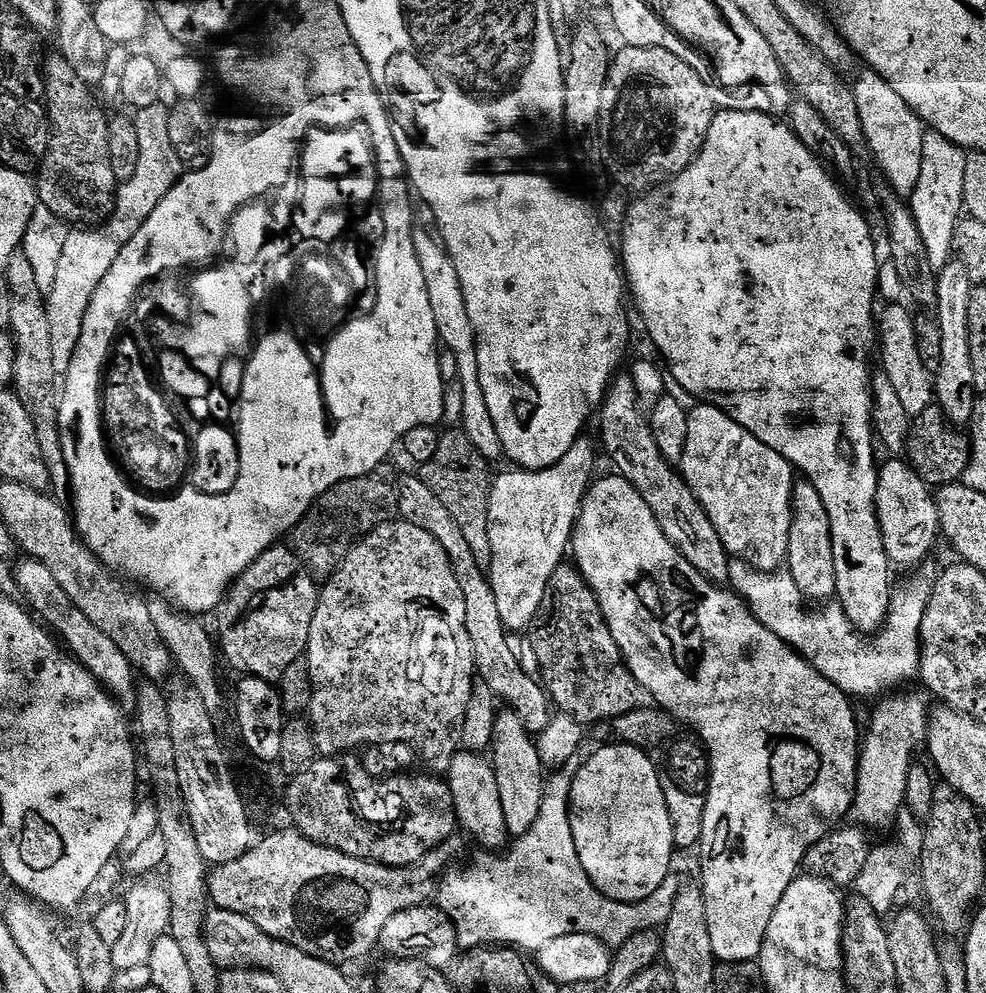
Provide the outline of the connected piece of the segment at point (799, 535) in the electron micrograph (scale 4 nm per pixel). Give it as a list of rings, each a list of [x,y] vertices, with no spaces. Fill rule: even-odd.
[[[800,482],[792,490],[792,521],[790,522],[790,546],[786,571],[794,578],[794,586],[803,594],[805,601],[820,600],[828,602],[836,595],[836,579],[834,578],[834,550],[830,538],[830,514],[826,514],[826,505],[814,486],[807,482]]]

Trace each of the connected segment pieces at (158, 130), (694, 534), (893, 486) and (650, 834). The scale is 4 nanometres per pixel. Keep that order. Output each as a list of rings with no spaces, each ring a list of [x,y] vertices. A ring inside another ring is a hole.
[[[163,103],[146,106],[135,113],[134,119],[138,130],[138,166],[134,166],[134,174],[117,187],[116,205],[107,220],[99,226],[80,226],[69,231],[62,258],[58,261],[54,286],[46,294],[51,351],[54,353],[54,369],[59,374],[70,370],[74,350],[78,350],[78,338],[82,338],[82,322],[86,322],[86,310],[90,310],[90,298],[94,298],[94,290],[98,290],[110,266],[114,266],[122,246],[126,246],[126,242],[130,242],[130,238],[142,230],[142,222],[154,214],[158,202],[170,194],[182,175],[182,162],[170,142],[168,108]]]
[[[617,375],[608,385],[608,391],[604,393],[604,403],[598,409],[598,420],[599,416],[601,440],[599,443],[602,448],[602,443],[604,443],[604,448],[608,451],[613,466],[616,467],[613,469],[628,479],[634,486],[634,490],[638,490],[638,494],[642,494],[642,498],[646,498],[646,506],[650,506],[650,510],[654,510],[654,518],[658,518],[658,526],[662,526],[662,534],[666,534],[666,538],[678,549],[682,558],[686,558],[686,562],[690,562],[690,566],[694,566],[694,570],[698,570],[714,584],[727,585],[730,563],[728,551],[724,549],[722,538],[718,538],[718,530],[714,530],[714,522],[710,522],[710,518],[706,518],[706,510],[702,510],[698,498],[694,498],[683,475],[670,462],[666,462],[662,450],[658,450],[658,442],[654,442],[654,434],[648,425],[645,409],[641,405],[640,395],[634,386],[631,375]]]
[[[888,458],[878,468],[876,513],[882,530],[882,542],[893,565],[920,564],[932,552],[940,536],[938,506],[933,489],[900,458]]]
[[[606,744],[581,763],[578,774],[572,777],[570,806],[570,830],[574,834],[574,850],[578,850],[578,862],[590,878],[590,882],[602,894],[622,904],[636,904],[650,898],[673,871],[672,852],[676,848],[674,830],[670,822],[670,810],[662,794],[662,782],[658,782],[658,770],[651,755],[645,749],[625,744]]]

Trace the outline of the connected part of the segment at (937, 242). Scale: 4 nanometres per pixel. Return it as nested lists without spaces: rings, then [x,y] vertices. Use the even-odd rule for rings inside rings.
[[[925,131],[922,138],[922,174],[918,186],[914,186],[910,197],[910,207],[914,222],[918,222],[918,234],[922,234],[922,246],[926,248],[926,258],[935,272],[940,273],[953,259],[952,243],[956,240],[956,227],[960,224],[960,212],[965,211],[964,186],[966,176],[966,152],[942,138],[942,134]]]

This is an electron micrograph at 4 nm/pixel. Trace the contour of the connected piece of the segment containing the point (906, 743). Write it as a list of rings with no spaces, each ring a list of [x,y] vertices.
[[[904,692],[884,699],[873,712],[862,738],[855,797],[848,815],[855,825],[872,829],[895,823],[897,811],[905,805],[906,783],[914,763],[912,756],[919,746],[921,749],[927,743],[931,706],[927,695]]]

